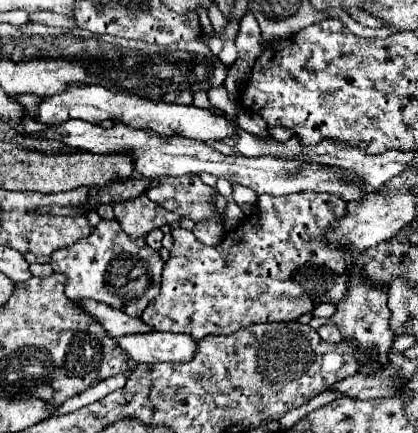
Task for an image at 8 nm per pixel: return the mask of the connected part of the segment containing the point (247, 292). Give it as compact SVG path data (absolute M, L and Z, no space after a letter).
M259 195L257 211L241 221L235 231L217 245L203 245L191 231L173 229L171 257L163 267L161 293L143 311L141 319L157 331L189 333L197 341L207 335L229 335L243 327L269 321L295 321L299 315L313 311L321 303L341 303L347 297L347 249L329 241L331 223L339 221L346 212L347 203L335 195Z

